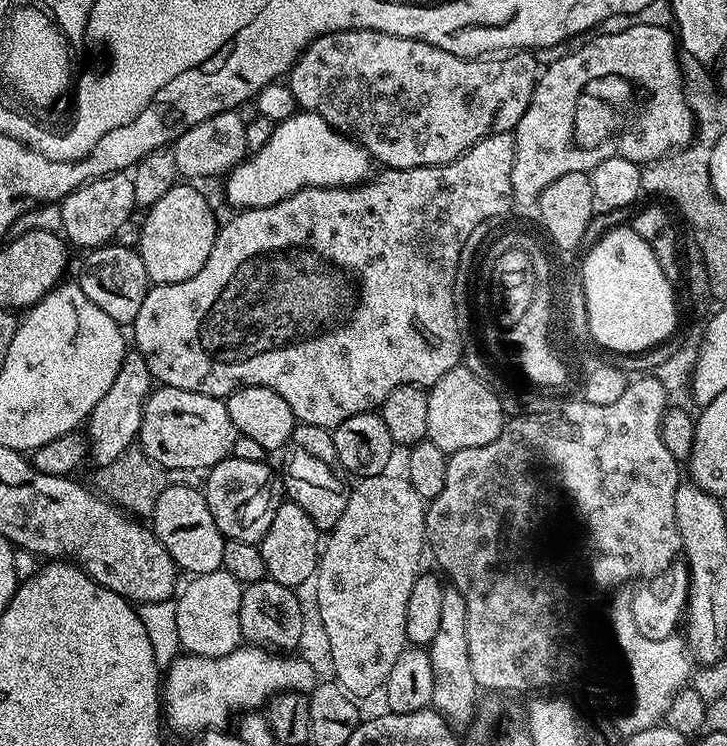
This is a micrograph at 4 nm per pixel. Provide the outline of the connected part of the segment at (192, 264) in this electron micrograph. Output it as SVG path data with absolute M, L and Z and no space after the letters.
M177 182L143 213L138 251L152 284L177 284L194 278L206 266L210 250L214 250L218 219L207 198L196 188L199 187L192 182Z

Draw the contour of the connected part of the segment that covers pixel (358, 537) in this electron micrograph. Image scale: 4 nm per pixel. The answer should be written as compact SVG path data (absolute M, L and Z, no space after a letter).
M383 474L365 476L348 494L346 511L327 533L322 544L320 562L316 566L316 612L324 627L324 640L328 643L328 656L332 659L335 683L349 696L361 698L371 692L379 693L398 654L402 654L406 638L406 602L410 599L410 586L414 586L422 571L420 559L426 556L424 513L426 501L414 490L411 482L402 478L388 478Z

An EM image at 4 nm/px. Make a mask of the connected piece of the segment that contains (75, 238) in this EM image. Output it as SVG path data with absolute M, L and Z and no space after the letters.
M127 171L100 176L97 180L90 180L82 187L75 188L69 196L59 201L60 224L65 232L63 235L73 249L101 248L103 244L113 243L117 239L116 231L131 218L132 210L136 207L134 182Z

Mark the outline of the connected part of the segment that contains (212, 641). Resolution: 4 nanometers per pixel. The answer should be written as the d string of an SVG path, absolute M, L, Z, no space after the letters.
M222 570L192 576L189 584L175 597L176 621L181 649L185 653L206 658L222 658L241 647L242 637L238 610L242 606L242 585Z

